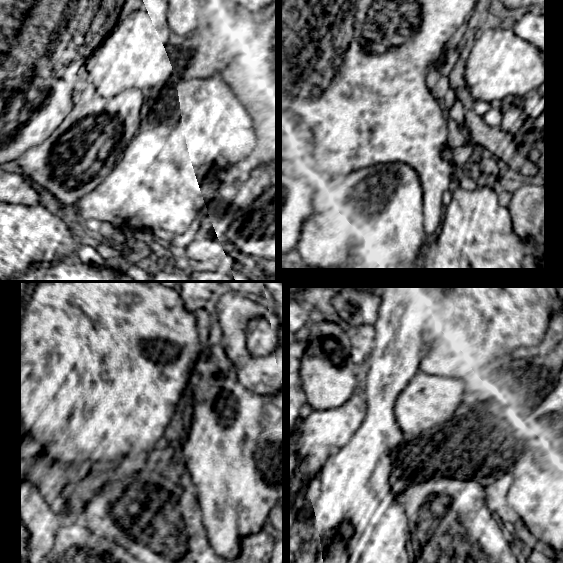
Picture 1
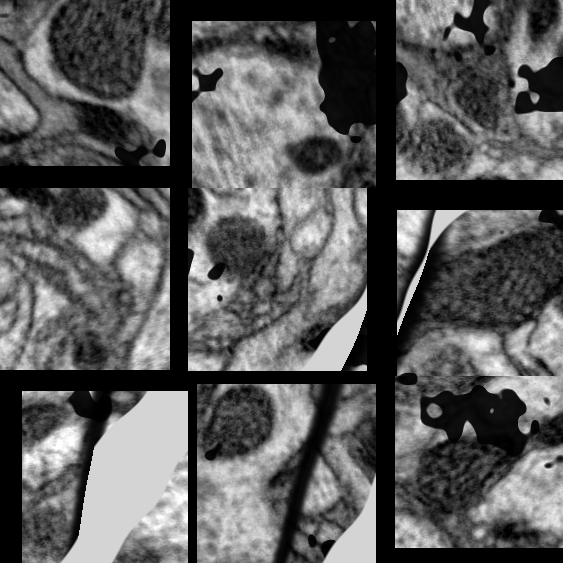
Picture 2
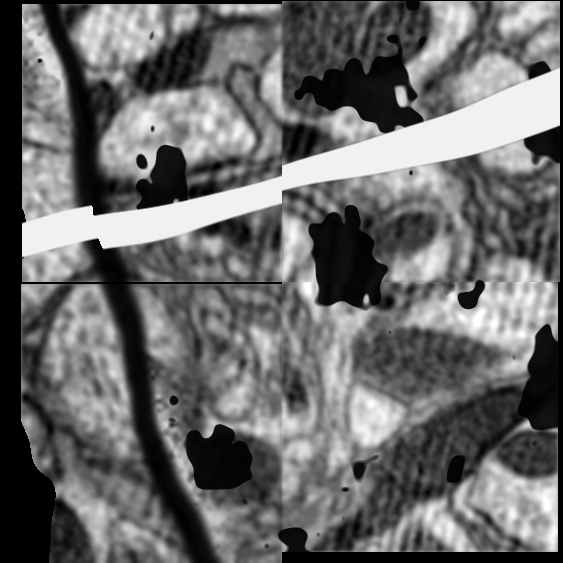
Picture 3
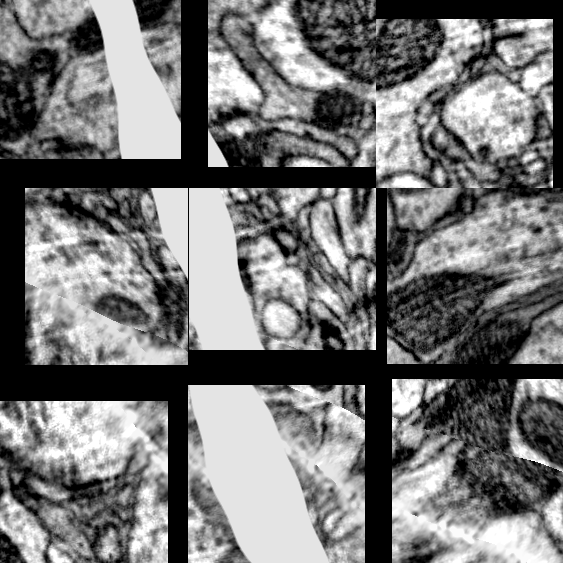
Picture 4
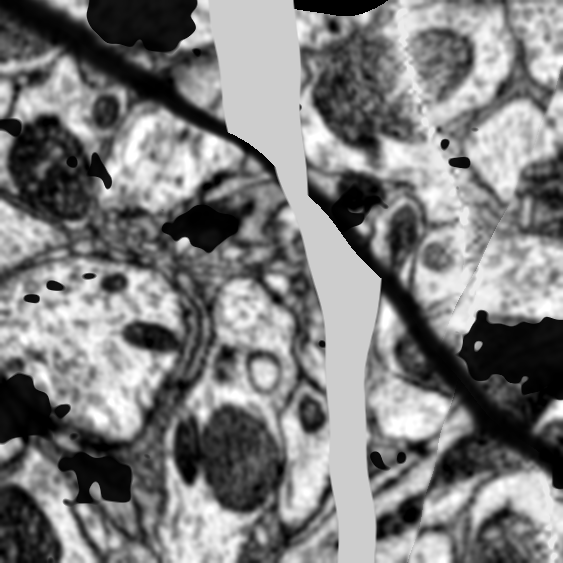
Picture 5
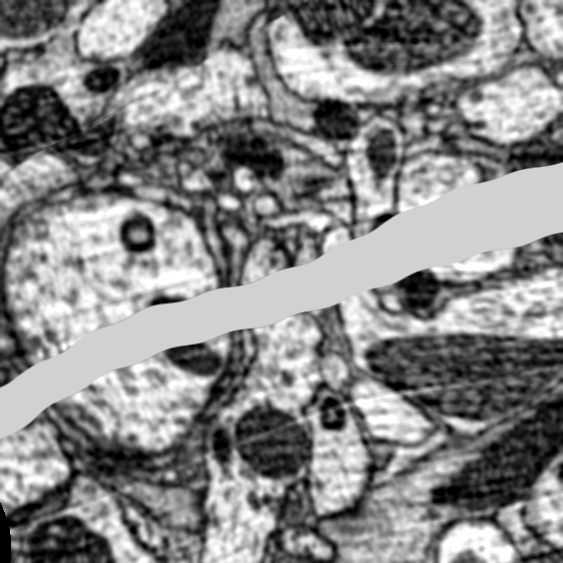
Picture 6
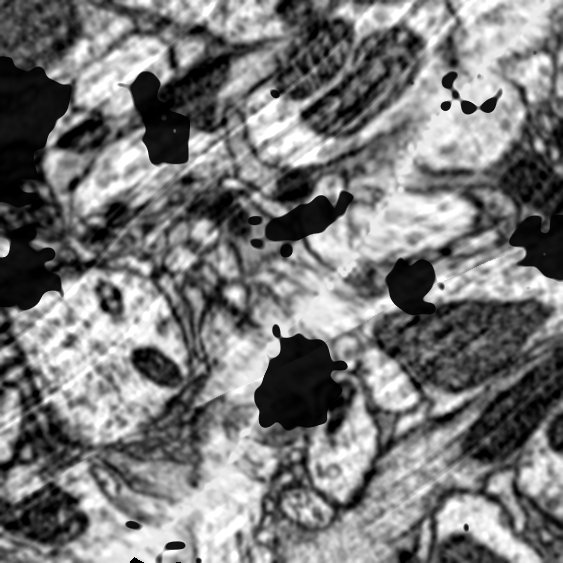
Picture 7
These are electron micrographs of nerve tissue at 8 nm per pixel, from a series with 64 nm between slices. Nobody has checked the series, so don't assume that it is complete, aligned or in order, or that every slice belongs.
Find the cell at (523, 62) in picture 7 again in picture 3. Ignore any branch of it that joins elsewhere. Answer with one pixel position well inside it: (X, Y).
(552, 37)

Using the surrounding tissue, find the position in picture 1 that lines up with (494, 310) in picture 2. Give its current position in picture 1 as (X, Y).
(476, 468)

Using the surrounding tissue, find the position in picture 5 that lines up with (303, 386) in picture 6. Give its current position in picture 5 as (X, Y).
(283, 390)

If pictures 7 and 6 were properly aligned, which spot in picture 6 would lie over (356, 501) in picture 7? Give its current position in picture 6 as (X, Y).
(362, 533)

